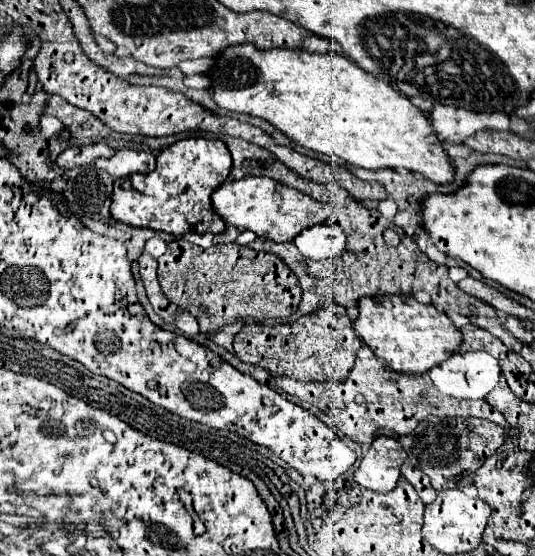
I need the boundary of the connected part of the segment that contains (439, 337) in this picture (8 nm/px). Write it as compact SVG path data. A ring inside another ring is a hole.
M380 294L362 298L358 310L360 314L354 322L356 334L378 358L400 374L424 374L456 354L462 344L462 332L450 322L450 318L432 304L416 302L414 296Z

